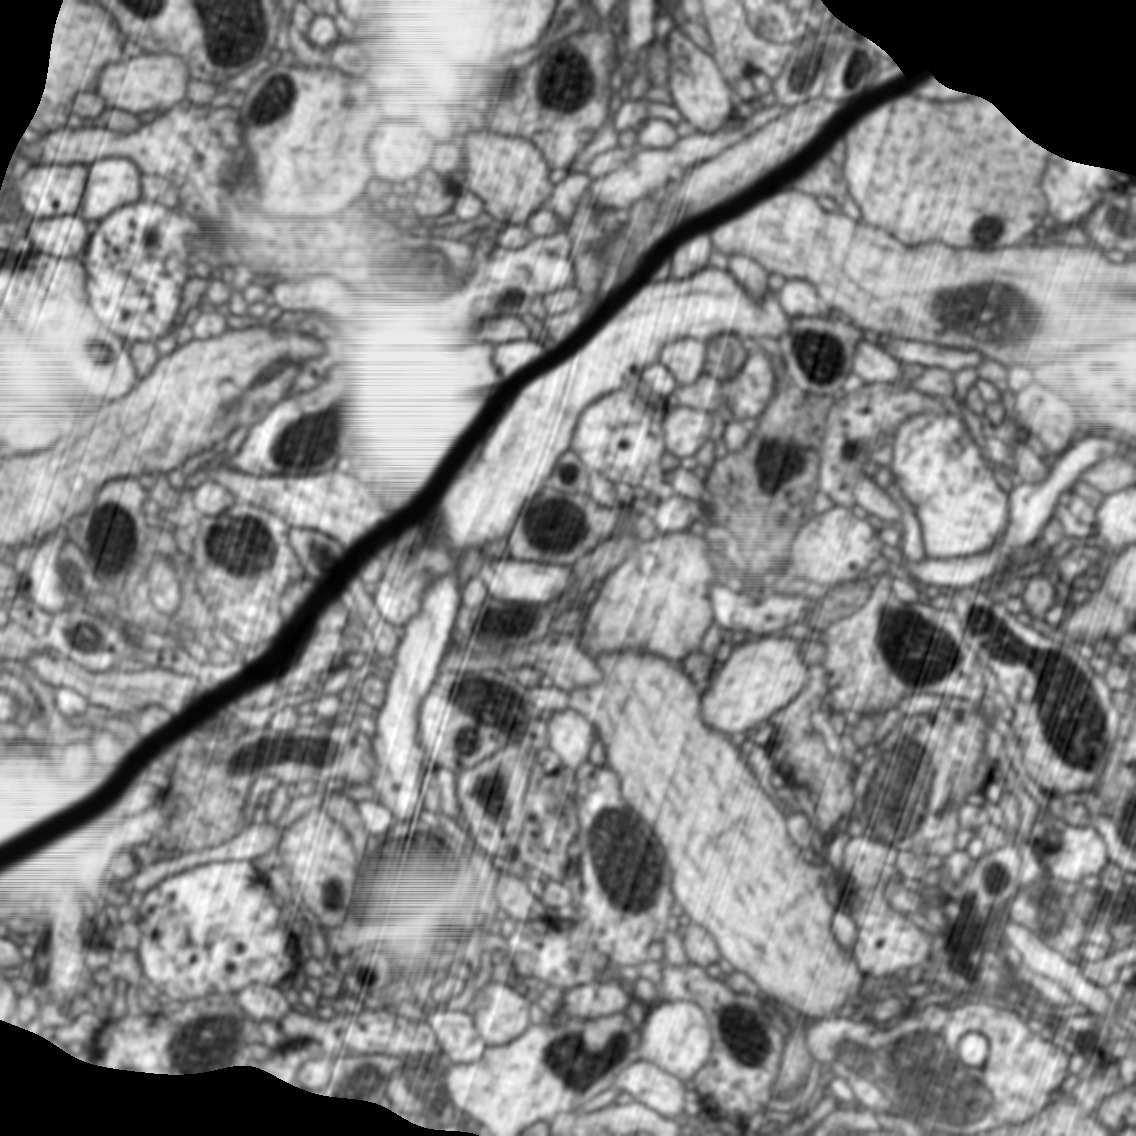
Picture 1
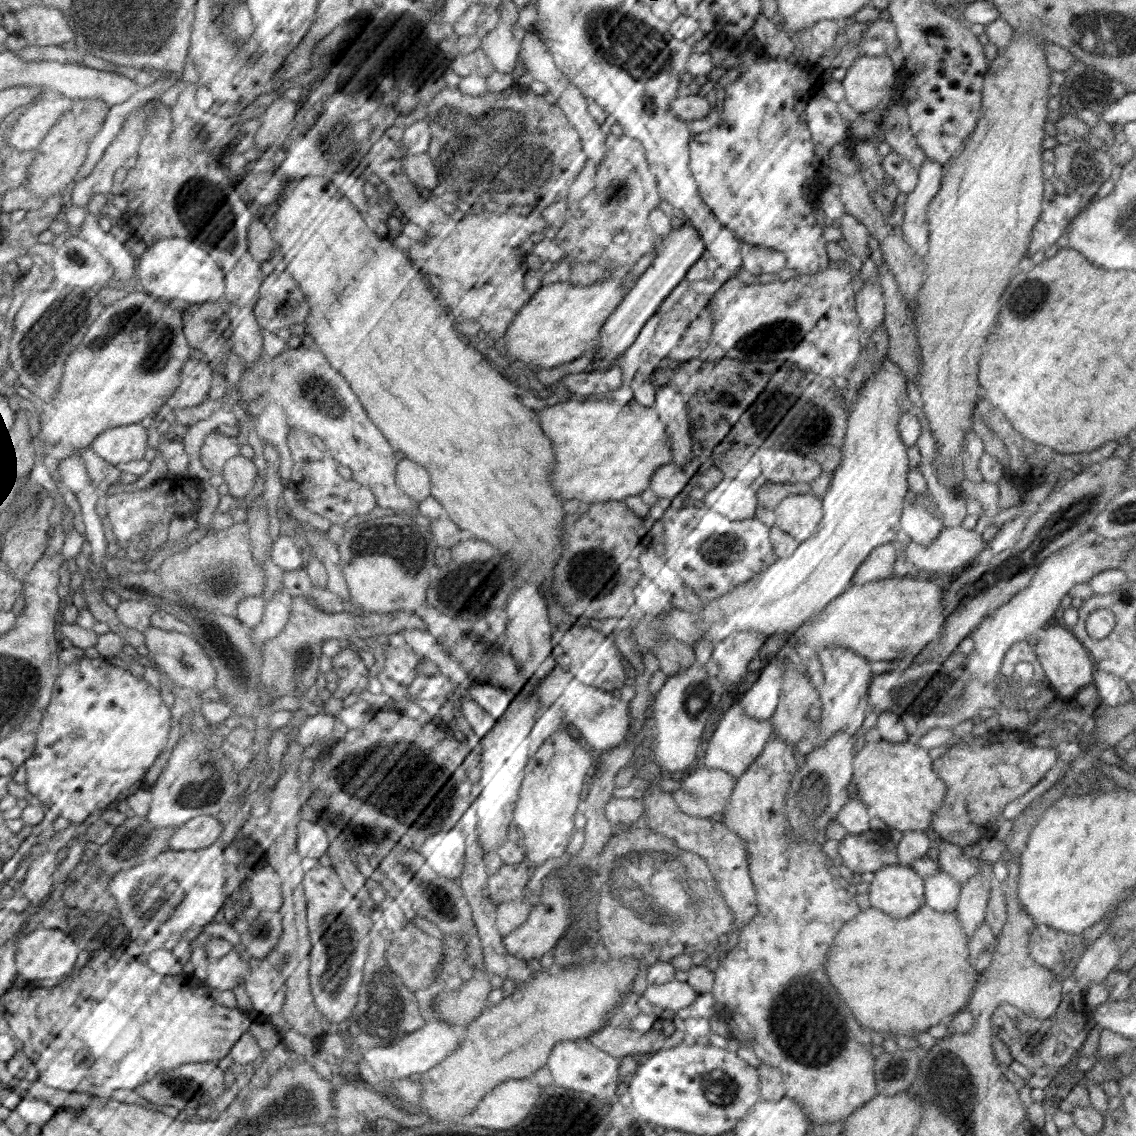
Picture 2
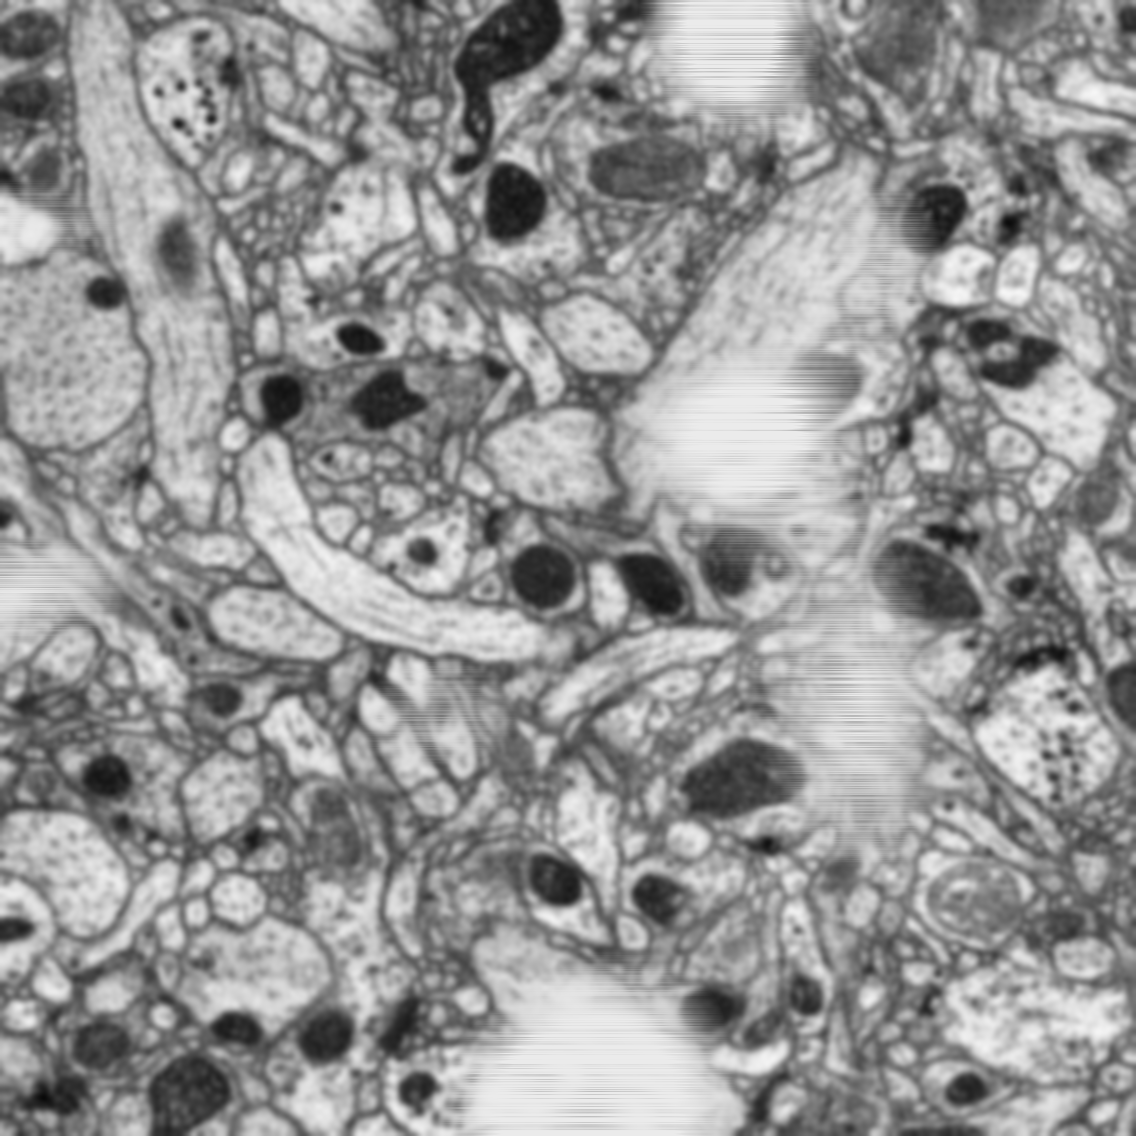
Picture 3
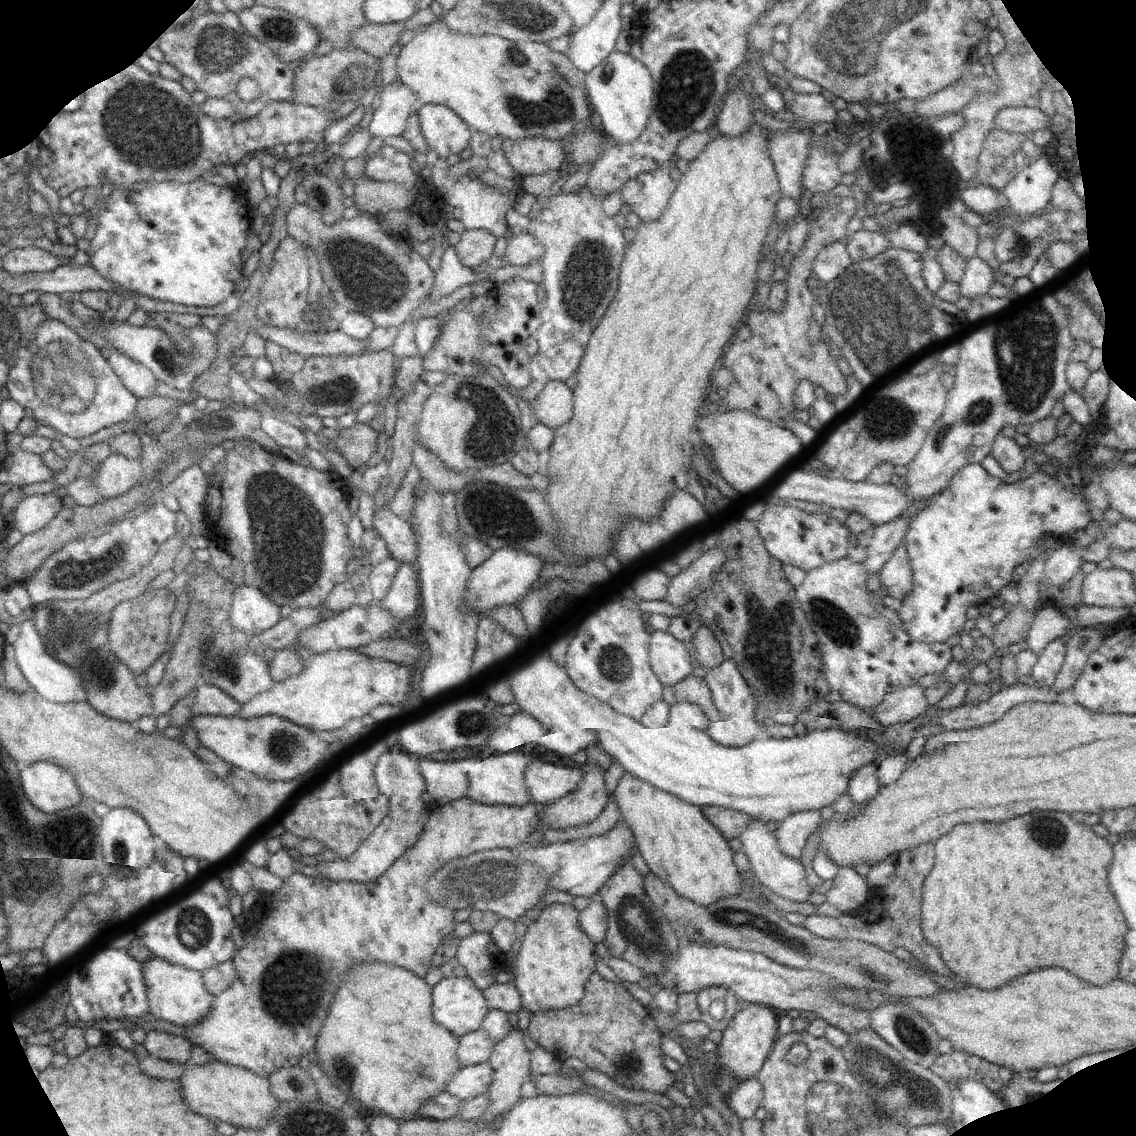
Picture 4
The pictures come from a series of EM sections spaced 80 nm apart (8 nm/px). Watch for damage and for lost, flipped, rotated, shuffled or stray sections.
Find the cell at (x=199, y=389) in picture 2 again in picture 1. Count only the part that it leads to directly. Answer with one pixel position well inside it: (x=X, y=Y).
(x=595, y=999)

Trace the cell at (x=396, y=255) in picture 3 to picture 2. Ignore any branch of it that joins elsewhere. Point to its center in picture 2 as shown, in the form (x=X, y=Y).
(x=757, y=260)

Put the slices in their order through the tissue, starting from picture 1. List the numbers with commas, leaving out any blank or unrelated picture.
1, 3, 4, 2

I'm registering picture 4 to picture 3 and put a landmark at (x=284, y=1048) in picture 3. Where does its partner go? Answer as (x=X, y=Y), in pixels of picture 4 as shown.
(x=299, y=1036)

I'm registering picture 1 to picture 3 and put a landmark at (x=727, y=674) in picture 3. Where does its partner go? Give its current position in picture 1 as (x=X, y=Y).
(x=384, y=649)

